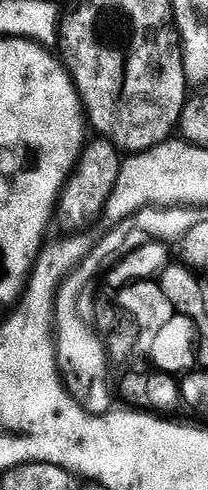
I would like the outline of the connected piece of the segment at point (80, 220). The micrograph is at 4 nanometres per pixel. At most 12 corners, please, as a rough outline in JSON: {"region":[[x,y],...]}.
{"region":[[86,143],[55,213],[66,233],[102,219],[123,156]]}

